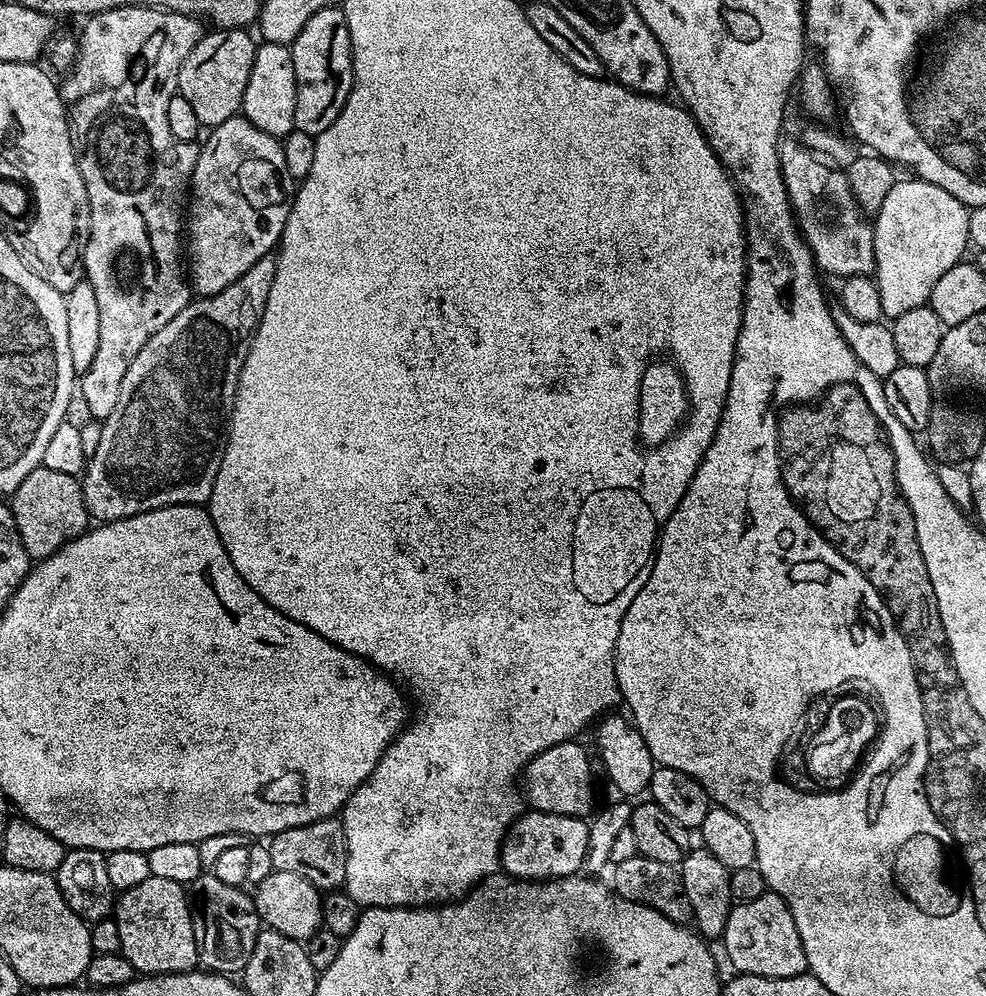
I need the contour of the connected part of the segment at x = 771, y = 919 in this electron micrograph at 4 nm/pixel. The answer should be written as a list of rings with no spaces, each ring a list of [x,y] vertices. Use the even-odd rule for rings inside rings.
[[[771,890],[754,902],[733,903],[722,937],[730,962],[737,973],[746,976],[769,976],[775,980],[805,975],[808,959],[798,934],[798,926],[783,896]]]

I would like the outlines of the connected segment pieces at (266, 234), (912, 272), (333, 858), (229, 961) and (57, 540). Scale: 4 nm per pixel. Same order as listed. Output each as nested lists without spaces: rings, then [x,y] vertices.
[[[240,114],[231,116],[207,134],[208,141],[196,154],[190,199],[186,204],[186,272],[192,275],[191,291],[200,298],[226,290],[254,262],[279,245],[294,195],[294,181],[290,170],[286,170],[284,145],[277,137],[258,130]]]
[[[897,179],[890,194],[886,194],[886,202],[882,202],[874,216],[874,279],[882,298],[882,310],[888,318],[927,305],[934,286],[938,286],[938,278],[961,263],[963,256],[960,255],[970,244],[966,205],[942,190],[942,186],[911,179]]]
[[[329,818],[306,826],[282,830],[271,837],[268,849],[270,862],[277,872],[298,874],[320,890],[341,887],[344,884],[348,848],[344,844],[344,826],[339,819]]]
[[[202,874],[190,886],[192,925],[196,939],[198,960],[209,973],[239,973],[248,964],[254,950],[254,942],[262,931],[260,915],[256,913],[256,901],[244,893],[243,887],[226,886],[211,874]]]
[[[43,466],[26,474],[10,497],[10,507],[22,546],[36,562],[53,556],[68,541],[80,536],[90,524],[81,481],[70,474],[61,474],[59,470]]]

